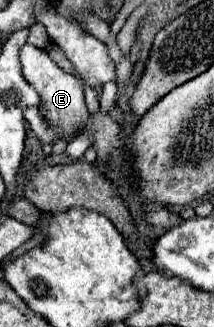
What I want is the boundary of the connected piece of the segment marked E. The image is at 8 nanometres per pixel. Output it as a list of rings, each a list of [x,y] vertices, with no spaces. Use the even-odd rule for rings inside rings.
[[[24,44],[20,50],[20,62],[22,62],[22,74],[24,78],[38,90],[40,94],[40,110],[46,116],[46,120],[58,130],[60,138],[70,140],[78,134],[84,120],[88,118],[88,110],[84,104],[82,94],[82,82],[70,74],[64,74],[48,56],[44,48],[36,48],[32,44]]]

